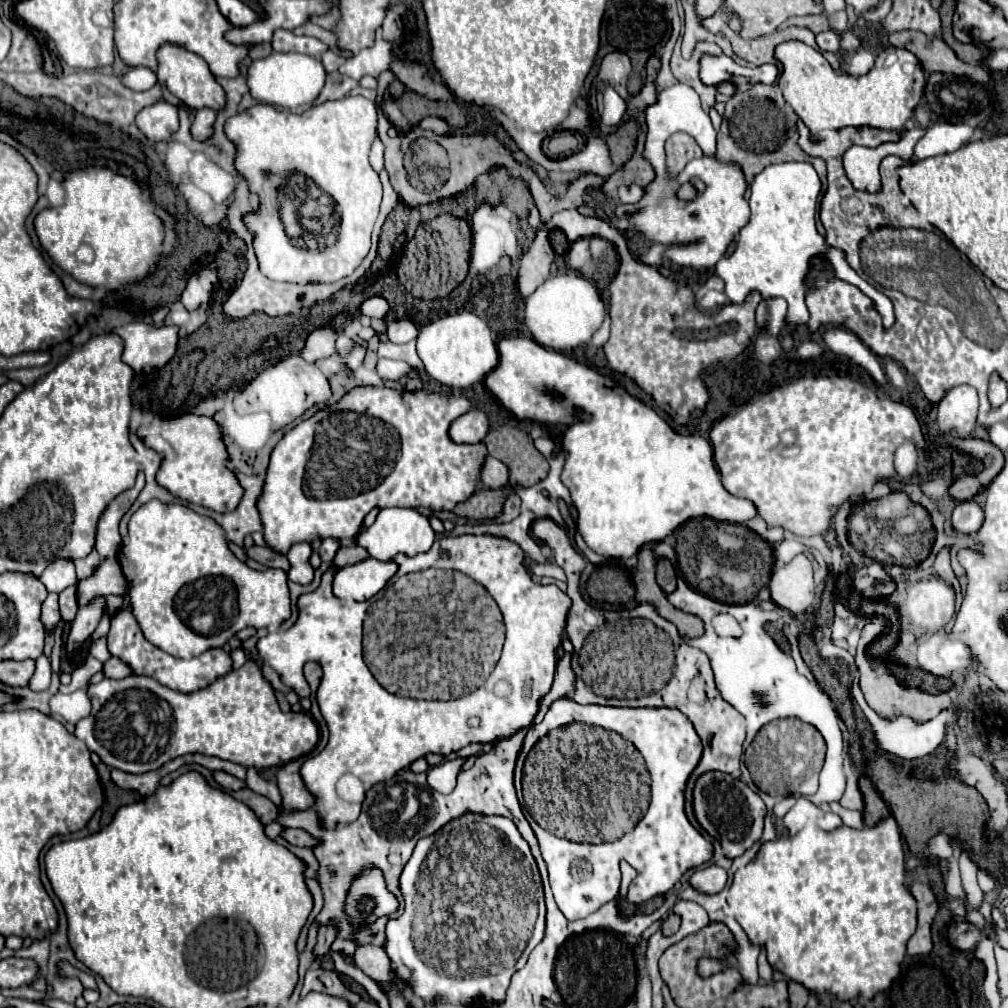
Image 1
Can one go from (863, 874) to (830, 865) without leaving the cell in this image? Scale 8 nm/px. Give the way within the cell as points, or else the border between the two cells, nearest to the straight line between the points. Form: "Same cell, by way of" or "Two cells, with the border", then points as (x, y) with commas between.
Same cell, by way of (847, 856)

